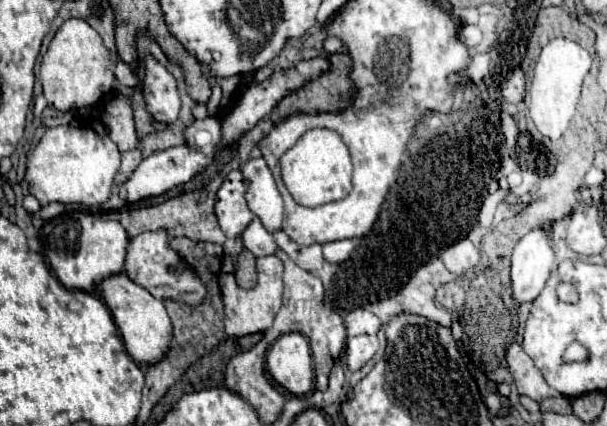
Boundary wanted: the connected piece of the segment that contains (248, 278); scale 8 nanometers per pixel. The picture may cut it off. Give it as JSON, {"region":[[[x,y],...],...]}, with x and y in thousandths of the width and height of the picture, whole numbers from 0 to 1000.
{"region":[[[400,585],[390,603],[390,636],[387,636],[387,655],[394,664],[394,674],[410,678],[423,664],[423,636],[420,636],[420,603],[414,599],[414,589]]]}

